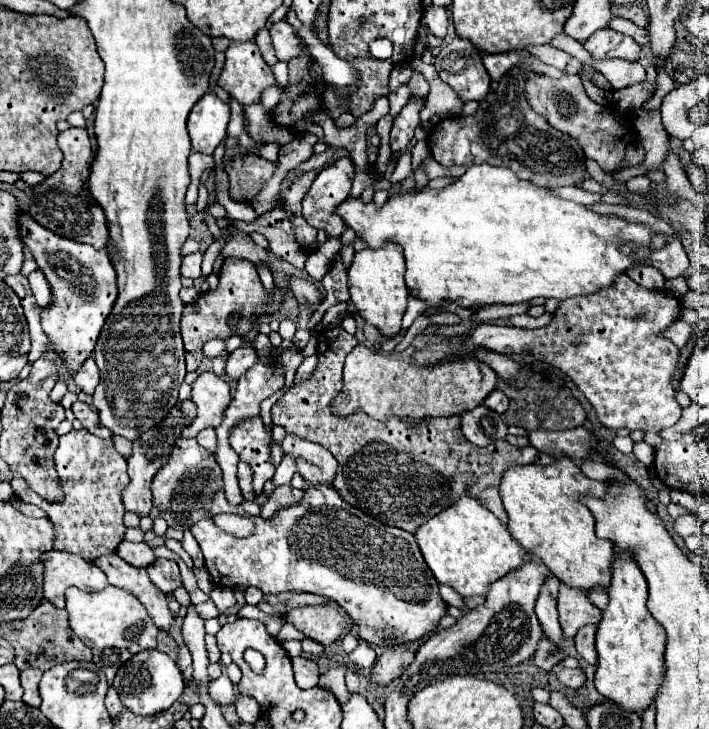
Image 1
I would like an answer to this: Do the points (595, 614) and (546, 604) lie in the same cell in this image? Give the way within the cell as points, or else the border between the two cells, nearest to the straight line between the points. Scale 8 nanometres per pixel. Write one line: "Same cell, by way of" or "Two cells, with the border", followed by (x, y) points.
Two cells, with the border (561, 583), (557, 595), (557, 613), (558, 620), (561, 626), (561, 633), (563, 633), (565, 638)

